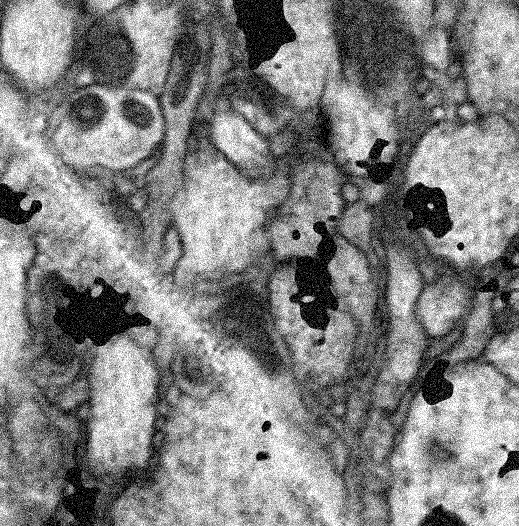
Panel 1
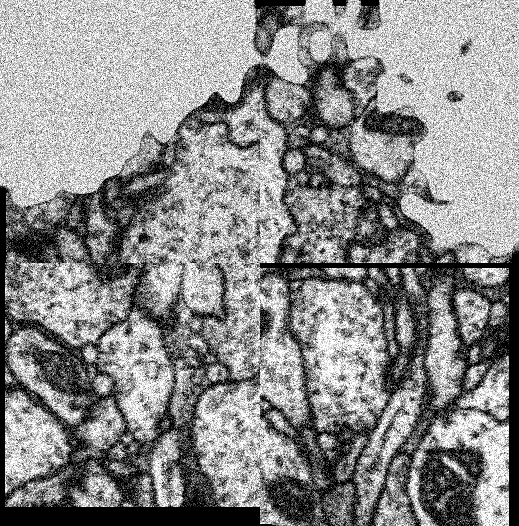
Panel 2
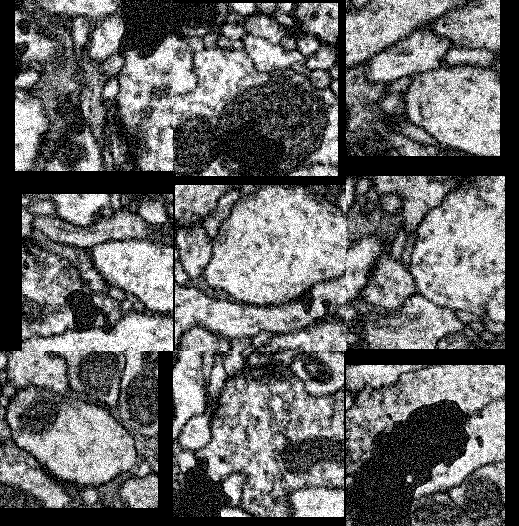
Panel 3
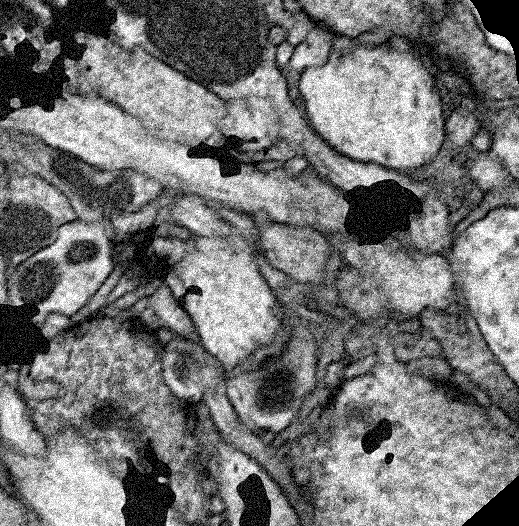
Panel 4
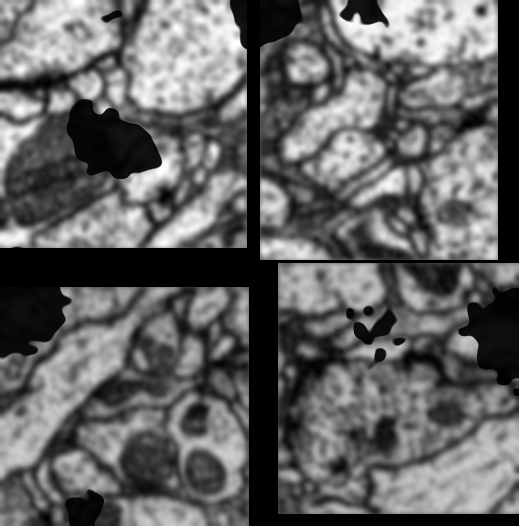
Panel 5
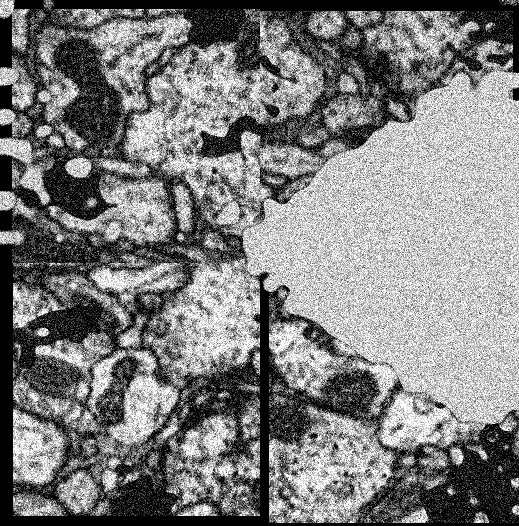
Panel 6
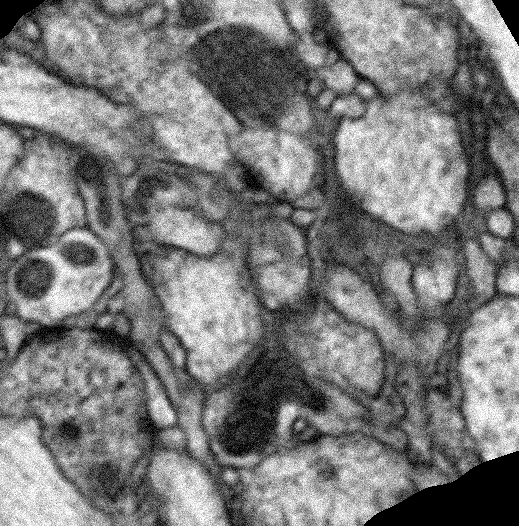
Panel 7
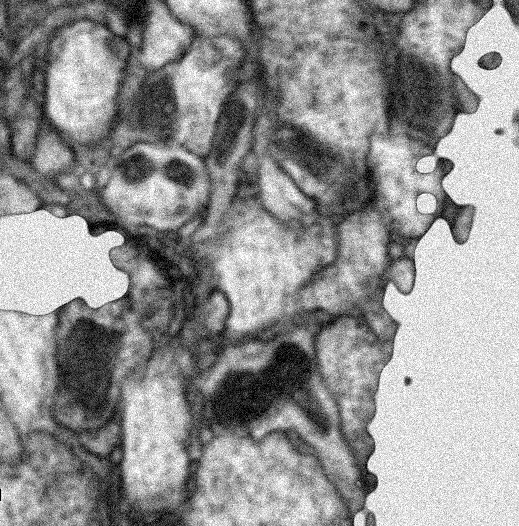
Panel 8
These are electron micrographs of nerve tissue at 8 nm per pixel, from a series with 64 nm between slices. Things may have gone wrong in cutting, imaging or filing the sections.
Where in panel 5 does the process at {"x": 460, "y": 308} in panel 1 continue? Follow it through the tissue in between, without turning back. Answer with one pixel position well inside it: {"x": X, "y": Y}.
{"x": 305, "y": 64}

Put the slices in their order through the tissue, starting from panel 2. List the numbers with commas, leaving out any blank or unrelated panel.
2, 6, 8, 1, 7, 5, 4, 3

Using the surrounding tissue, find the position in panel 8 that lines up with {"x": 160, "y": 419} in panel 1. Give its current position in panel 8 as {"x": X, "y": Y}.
{"x": 193, "y": 464}

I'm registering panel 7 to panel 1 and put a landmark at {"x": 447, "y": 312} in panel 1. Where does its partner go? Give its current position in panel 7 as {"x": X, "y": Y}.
{"x": 445, "y": 273}

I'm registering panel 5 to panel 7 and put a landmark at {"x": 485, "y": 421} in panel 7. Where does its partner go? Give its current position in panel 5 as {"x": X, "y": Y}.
{"x": 446, "y": 46}

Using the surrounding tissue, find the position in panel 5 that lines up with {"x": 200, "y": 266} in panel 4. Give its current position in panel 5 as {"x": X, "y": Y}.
{"x": 291, "y": 281}

